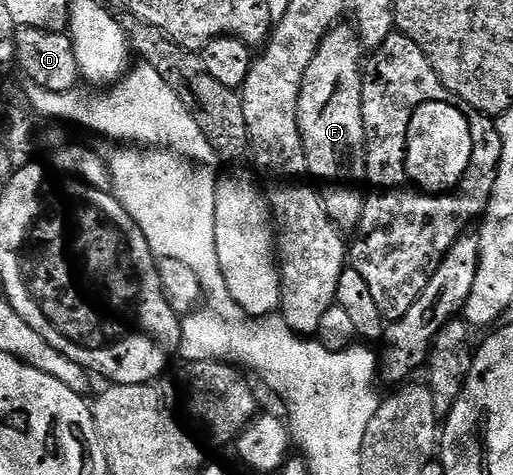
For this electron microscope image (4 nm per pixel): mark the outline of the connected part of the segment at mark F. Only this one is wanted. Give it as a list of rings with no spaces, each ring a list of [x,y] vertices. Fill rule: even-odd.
[[[341,23],[327,34],[317,55],[313,57],[313,63],[309,65],[309,71],[305,73],[303,94],[299,97],[299,130],[303,132],[303,148],[307,151],[307,167],[310,176],[315,176],[316,182],[323,181],[321,192],[327,214],[331,216],[331,220],[339,226],[340,230],[355,231],[363,222],[363,212],[367,210],[369,192],[367,132],[363,114],[363,79],[365,76],[363,53],[365,54],[365,46],[363,38],[350,24],[348,25]]]

